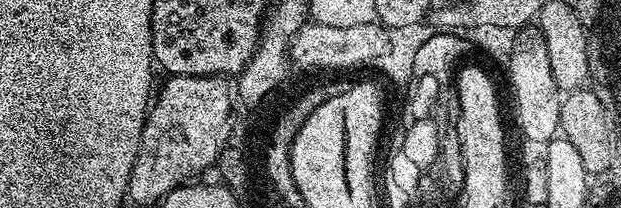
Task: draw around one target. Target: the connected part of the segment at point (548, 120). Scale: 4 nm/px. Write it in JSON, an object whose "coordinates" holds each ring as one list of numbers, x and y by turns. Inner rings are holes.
{"coordinates":[[531,25,514,32,512,55,505,66,511,91,515,94,515,119,519,122,520,136,529,141,550,143,559,131,559,105,561,92,553,81,549,69,549,53,545,50,545,37]]}

